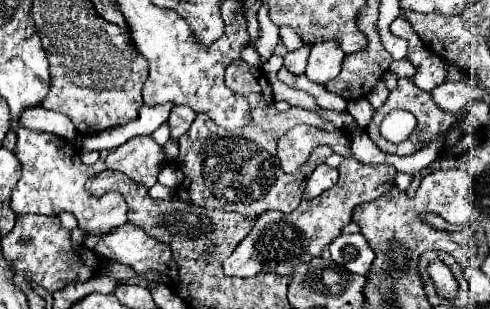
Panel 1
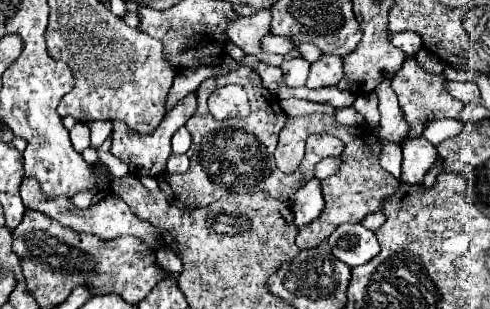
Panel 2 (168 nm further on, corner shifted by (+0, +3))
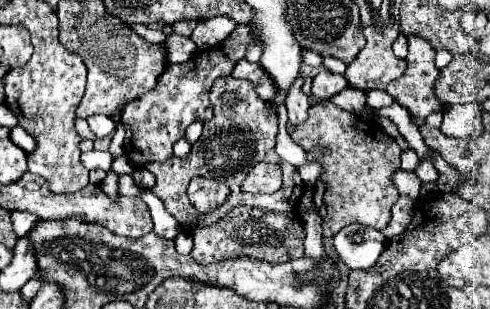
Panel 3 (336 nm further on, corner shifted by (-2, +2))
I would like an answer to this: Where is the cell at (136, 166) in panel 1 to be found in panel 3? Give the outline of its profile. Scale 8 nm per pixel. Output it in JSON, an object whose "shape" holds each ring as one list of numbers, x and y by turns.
{"shape":[[239,25,223,43,203,51,195,51,193,57,185,63,169,63,163,75,159,75,153,91,127,103,127,107,123,109,123,123,127,129,125,155,135,167,143,167,149,161,167,161,173,155,173,143,183,137,185,129,193,121,207,121,213,117,209,89,217,77,231,75,235,63,245,57,249,43,249,25]]}

